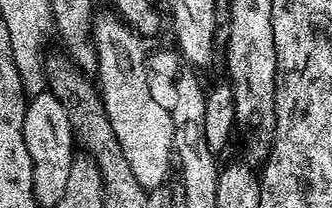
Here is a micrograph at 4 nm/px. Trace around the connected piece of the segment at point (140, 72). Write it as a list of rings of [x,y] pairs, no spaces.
[[[110,16],[111,18],[101,17],[94,23],[93,41],[96,43],[97,70],[99,78],[97,86],[99,89],[99,100],[103,102],[103,110],[107,116],[109,131],[116,136],[117,147],[123,150],[123,156],[127,159],[127,164],[131,172],[135,175],[135,180],[145,188],[147,192],[159,187],[167,178],[174,159],[174,140],[173,126],[168,119],[165,109],[156,106],[149,106],[149,100],[145,98],[147,85],[155,85],[159,82],[159,76],[166,76],[171,72],[178,62],[172,49],[165,48],[143,48],[145,38],[136,30],[131,28],[123,20]]]

